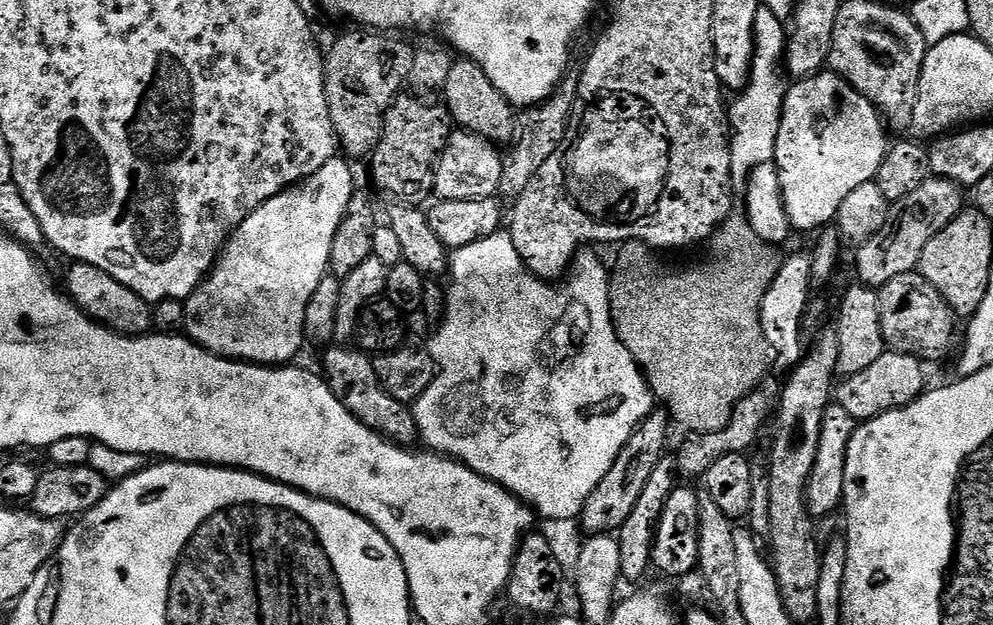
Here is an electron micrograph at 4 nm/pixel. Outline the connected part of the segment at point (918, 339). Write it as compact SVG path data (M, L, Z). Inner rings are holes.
M919 271L898 274L896 278L890 278L890 282L886 282L879 288L878 295L882 338L891 351L917 356L922 362L929 362L928 360L942 355L951 346L958 317L946 302L946 298L942 298L942 294L938 294L938 290L934 290L934 286L930 286L930 282L926 282L926 278L921 276Z

